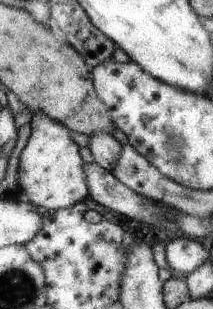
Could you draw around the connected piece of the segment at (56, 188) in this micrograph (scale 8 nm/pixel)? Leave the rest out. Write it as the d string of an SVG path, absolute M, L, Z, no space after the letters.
M40 112L35 114L25 137L28 143L26 143L26 147L24 147L20 154L18 181L20 192L16 195L17 199L22 202L34 203L34 205L44 209L47 213L58 211L62 207L70 208L74 203L82 202L82 199L86 199L88 183L87 174L84 173L84 162L87 156L78 153L78 145L70 139L71 132L64 123L60 123L56 119L52 119L52 117L48 117Z

